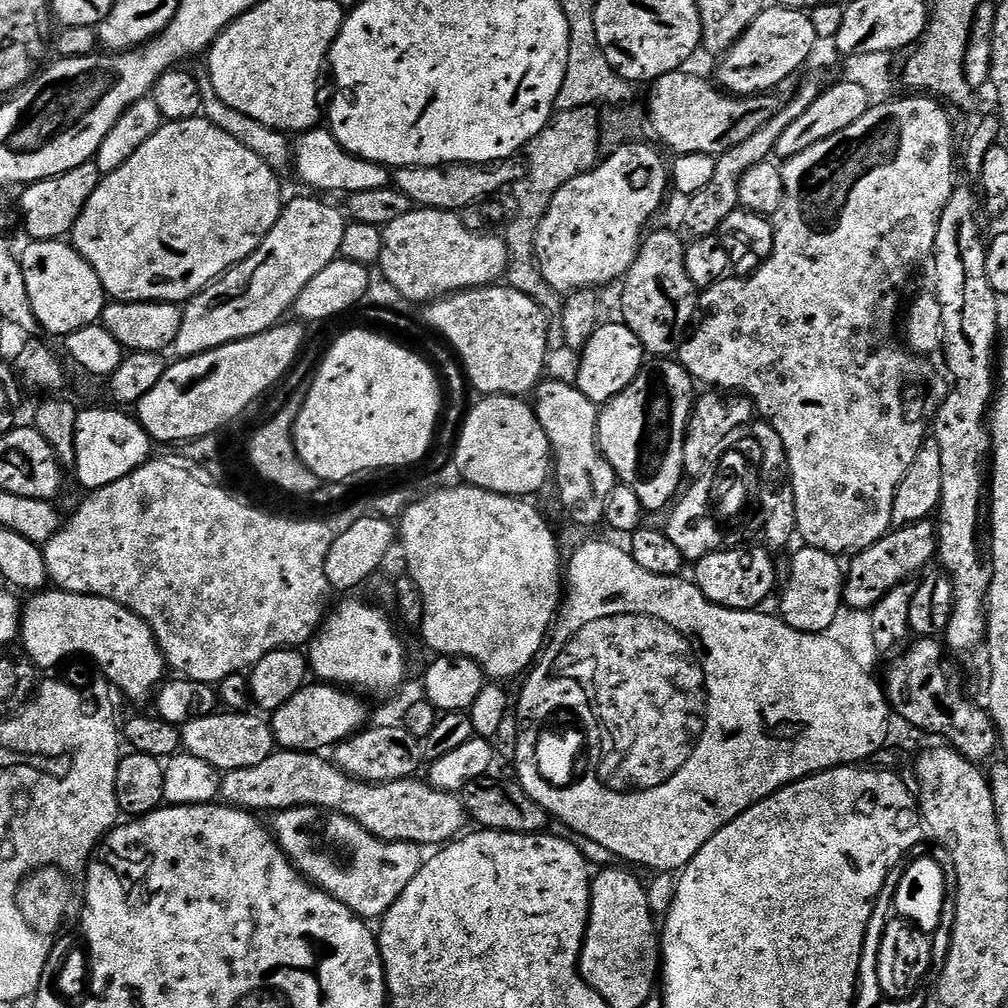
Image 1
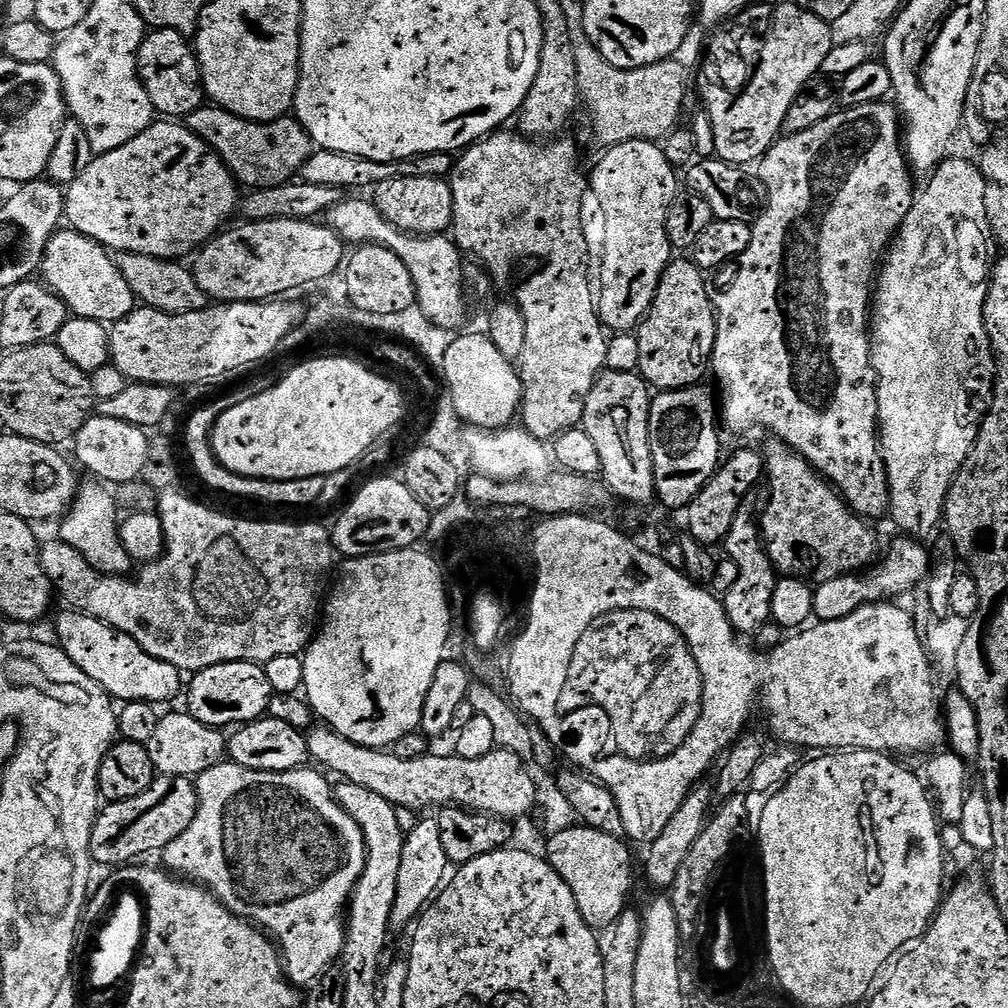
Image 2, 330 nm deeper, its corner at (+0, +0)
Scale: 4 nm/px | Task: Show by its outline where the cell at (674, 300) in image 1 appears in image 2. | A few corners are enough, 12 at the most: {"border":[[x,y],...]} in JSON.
{"border":[[676,258],[635,333],[653,389],[709,375],[716,309],[705,272]]}

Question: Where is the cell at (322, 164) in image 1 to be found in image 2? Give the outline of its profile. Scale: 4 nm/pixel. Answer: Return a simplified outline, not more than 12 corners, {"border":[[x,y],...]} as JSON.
{"border":[[202,106],[186,126],[241,185],[295,181],[314,151],[294,118]]}

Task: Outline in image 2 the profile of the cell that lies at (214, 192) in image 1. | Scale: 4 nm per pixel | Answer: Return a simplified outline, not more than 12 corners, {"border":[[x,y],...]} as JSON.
{"border":[[164,118],[99,153],[64,194],[113,253],[195,253],[242,199]]}

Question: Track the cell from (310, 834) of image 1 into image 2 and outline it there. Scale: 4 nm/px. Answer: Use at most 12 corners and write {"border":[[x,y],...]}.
{"border":[[221,762],[163,867],[341,959],[364,831],[312,766]]}

